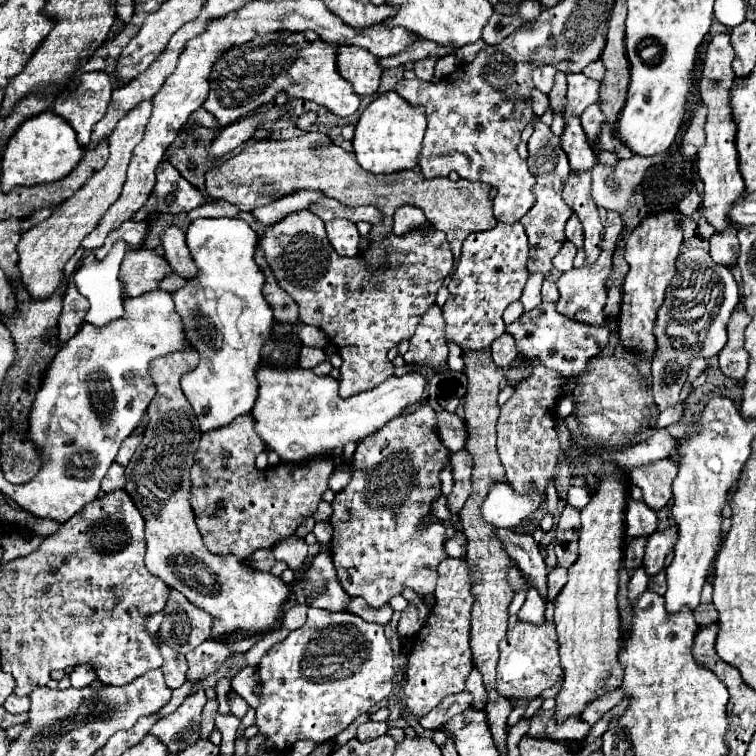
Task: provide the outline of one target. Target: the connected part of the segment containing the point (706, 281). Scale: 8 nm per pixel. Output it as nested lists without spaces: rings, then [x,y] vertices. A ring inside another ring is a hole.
[[[706,250],[680,254],[676,262],[676,276],[672,278],[670,286],[672,288],[666,290],[666,300],[658,310],[654,328],[658,350],[652,358],[652,394],[658,412],[682,402],[680,390],[686,382],[688,362],[692,358],[718,356],[726,346],[726,326],[738,304],[738,284],[732,272],[726,266],[712,262]]]

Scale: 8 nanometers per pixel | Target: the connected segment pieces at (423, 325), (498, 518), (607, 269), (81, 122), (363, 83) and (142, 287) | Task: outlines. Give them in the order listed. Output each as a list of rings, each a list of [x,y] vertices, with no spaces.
[[[432,306],[428,314],[420,320],[414,336],[410,338],[410,348],[404,354],[406,364],[418,364],[424,368],[438,368],[444,366],[448,360],[448,346],[446,346],[446,332],[444,332],[444,318],[438,306]]]
[[[494,484],[482,504],[482,518],[498,528],[516,528],[524,518],[532,516],[544,502],[542,494],[528,490],[528,494],[516,494],[512,486]]]
[[[608,212],[608,218],[606,218],[606,226],[604,226],[604,244],[602,244],[602,252],[600,252],[600,258],[596,260],[596,266],[582,266],[582,268],[572,268],[568,272],[564,272],[556,286],[558,286],[558,292],[560,292],[560,298],[556,302],[556,310],[568,318],[574,318],[578,322],[584,322],[584,324],[602,324],[604,322],[604,304],[606,304],[606,280],[608,280],[608,274],[612,272],[612,254],[616,250],[616,242],[618,242],[618,236],[622,232],[622,220],[618,214],[614,212]]]
[[[86,72],[54,102],[52,110],[70,122],[82,146],[88,146],[92,126],[106,114],[112,88],[114,84],[108,74]]]
[[[340,46],[336,50],[336,66],[338,66],[338,72],[342,74],[342,78],[352,84],[354,94],[358,94],[358,96],[370,96],[370,94],[374,94],[378,90],[382,68],[378,66],[378,58],[372,58],[364,48]]]
[[[140,248],[128,250],[122,262],[120,282],[126,296],[140,296],[144,292],[156,290],[158,284],[170,274],[174,274],[174,270],[166,262],[166,258],[158,256],[154,250]]]

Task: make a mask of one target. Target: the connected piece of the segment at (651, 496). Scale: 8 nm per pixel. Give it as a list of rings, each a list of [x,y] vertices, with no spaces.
[[[658,460],[644,466],[636,466],[630,472],[630,482],[644,492],[644,504],[654,512],[662,510],[672,498],[672,482],[678,474],[678,466],[672,460]]]

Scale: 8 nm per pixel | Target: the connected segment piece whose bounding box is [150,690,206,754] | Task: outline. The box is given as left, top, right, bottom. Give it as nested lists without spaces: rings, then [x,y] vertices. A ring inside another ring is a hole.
[[[196,690],[184,700],[184,704],[176,712],[158,720],[152,726],[150,734],[158,738],[172,754],[186,750],[200,740],[200,714],[204,704],[204,690]]]

